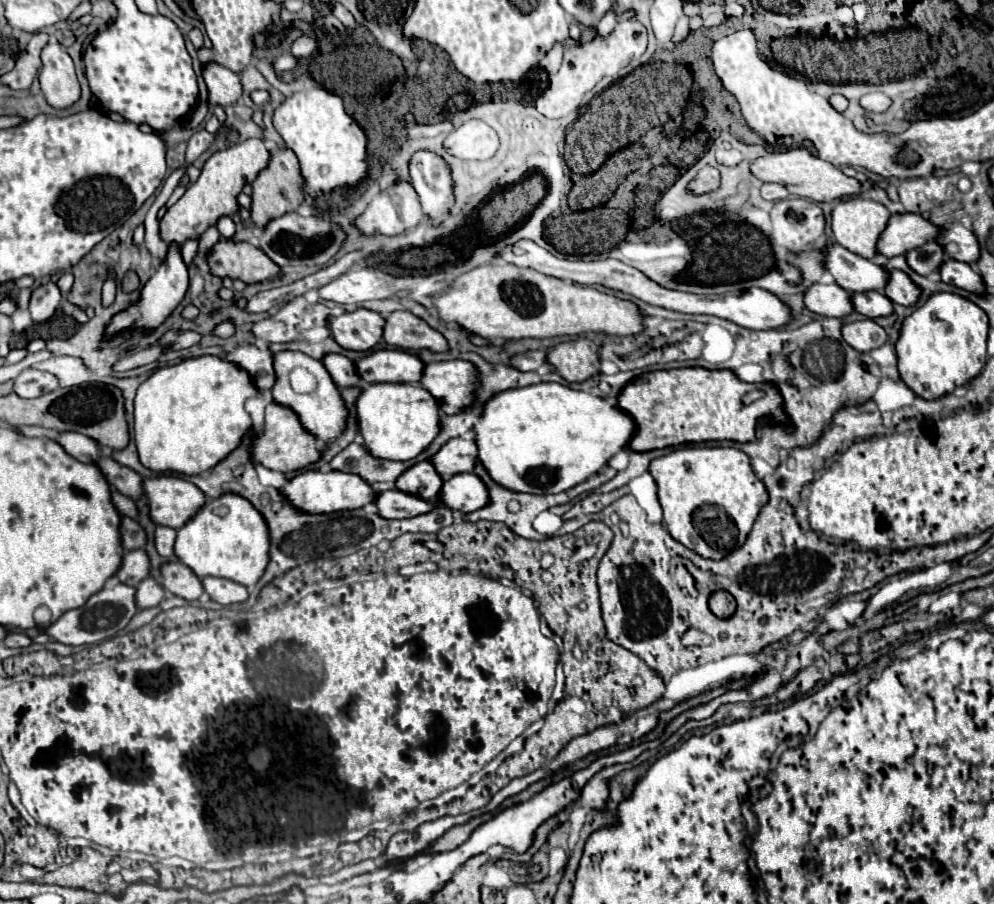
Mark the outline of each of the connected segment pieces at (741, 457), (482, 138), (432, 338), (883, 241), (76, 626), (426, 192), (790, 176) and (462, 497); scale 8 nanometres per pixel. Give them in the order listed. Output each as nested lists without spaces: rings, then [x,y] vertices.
[[[683,446],[655,458],[649,472],[659,486],[659,504],[669,534],[701,558],[721,560],[743,546],[755,518],[769,500],[767,488],[755,476],[749,456],[737,448]]]
[[[469,120],[443,140],[443,148],[461,160],[487,160],[497,152],[499,138],[485,122]]]
[[[407,310],[393,312],[385,320],[383,338],[389,346],[397,346],[403,350],[423,350],[423,348],[429,348],[433,352],[447,350],[445,336]]]
[[[915,212],[893,214],[889,226],[879,238],[877,250],[883,256],[899,256],[907,254],[913,248],[923,246],[929,240],[935,240],[941,232],[941,226],[929,222],[923,216],[915,216]]]
[[[113,580],[111,584],[105,584],[103,590],[93,594],[85,602],[85,606],[81,606],[77,610],[69,610],[61,618],[57,618],[57,622],[53,622],[45,632],[53,640],[63,642],[63,644],[71,644],[71,646],[97,644],[97,642],[103,642],[107,638],[113,638],[115,634],[119,634],[137,612],[139,612],[139,606],[135,604],[135,588]]]
[[[421,150],[411,158],[409,170],[423,212],[433,220],[433,224],[439,224],[453,204],[453,180],[447,164],[433,152]]]
[[[793,148],[793,150],[787,150],[787,152],[767,154],[765,158],[755,160],[751,164],[751,170],[763,182],[777,182],[777,184],[785,186],[793,196],[809,198],[809,200],[815,200],[815,202],[831,202],[831,200],[841,200],[845,196],[857,196],[863,188],[857,178],[845,176],[839,168],[819,160],[817,156],[813,156],[805,148]]]
[[[465,472],[465,474],[453,476],[443,484],[439,500],[449,508],[455,508],[467,514],[489,504],[489,490],[477,474]]]

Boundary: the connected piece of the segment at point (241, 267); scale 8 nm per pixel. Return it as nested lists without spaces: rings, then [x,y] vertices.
[[[219,240],[207,256],[211,274],[239,278],[245,284],[265,282],[281,276],[281,268],[261,250],[249,242]]]

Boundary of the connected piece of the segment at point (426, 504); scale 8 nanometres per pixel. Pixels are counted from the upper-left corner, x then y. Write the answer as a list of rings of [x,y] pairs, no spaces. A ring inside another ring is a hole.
[[[389,490],[381,492],[377,498],[379,506],[379,516],[383,518],[413,518],[423,512],[429,512],[431,508],[437,508],[441,502],[439,500],[423,500],[421,496],[413,496],[401,490]]]

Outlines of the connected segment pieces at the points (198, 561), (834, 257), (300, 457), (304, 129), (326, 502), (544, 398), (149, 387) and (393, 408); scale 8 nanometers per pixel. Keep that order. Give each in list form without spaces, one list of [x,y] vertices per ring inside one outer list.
[[[229,492],[209,500],[183,528],[177,530],[175,556],[199,578],[217,576],[239,582],[243,586],[251,586],[263,576],[267,568],[267,548],[269,532],[263,516],[247,498]]]
[[[829,244],[825,266],[835,276],[837,284],[851,294],[869,290],[883,292],[889,280],[889,272],[883,266],[861,258],[839,244]]]
[[[271,402],[271,406],[265,408],[265,432],[253,442],[253,462],[259,462],[277,472],[295,472],[315,464],[319,458],[321,450],[317,448],[317,436],[311,436],[311,432],[299,424],[299,416],[295,416],[291,408]]]
[[[321,86],[297,92],[275,110],[273,124],[301,162],[303,176],[307,178],[307,196],[317,196],[317,192],[325,194],[339,186],[357,186],[367,176],[365,132],[345,112],[341,96]]]
[[[317,470],[301,472],[293,480],[289,480],[289,484],[285,488],[281,488],[281,492],[287,496],[287,500],[293,506],[297,506],[309,514],[327,514],[327,512],[363,508],[365,504],[375,502],[375,496],[377,496],[377,492],[371,488],[371,484],[367,484],[361,476],[335,472],[335,470],[331,470],[331,472],[317,472]]]
[[[557,382],[533,384],[513,388],[493,396],[483,410],[481,422],[475,424],[475,440],[479,446],[479,460],[495,482],[515,492],[529,494],[557,494],[581,484],[589,476],[607,466],[609,458],[623,450],[635,434],[633,418],[621,408],[589,392],[571,390]]]
[[[219,356],[185,358],[175,366],[157,368],[139,386],[135,396],[135,444],[141,464],[153,472],[179,472],[187,476],[209,472],[219,460],[227,458],[253,428],[253,420],[245,410],[245,400],[251,396],[259,396],[255,384],[251,384],[251,376]]]
[[[371,384],[357,400],[357,418],[369,452],[387,460],[413,460],[441,432],[439,402],[421,384]]]

